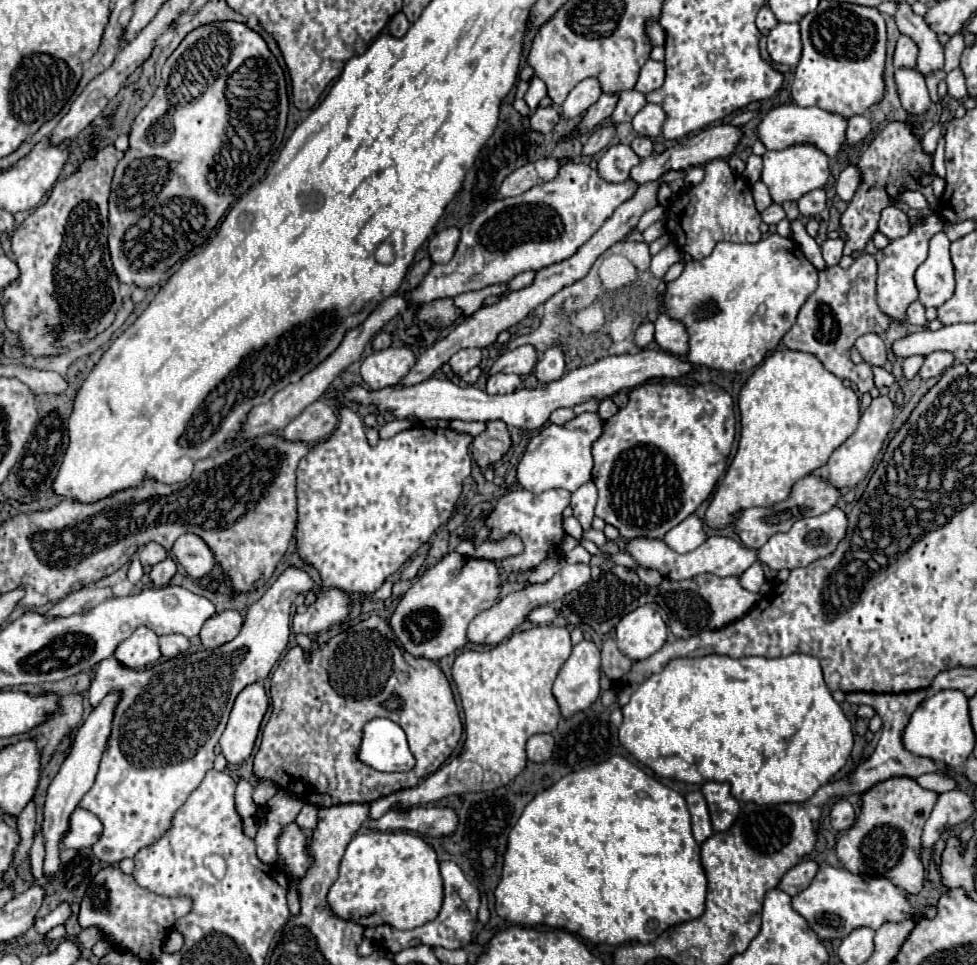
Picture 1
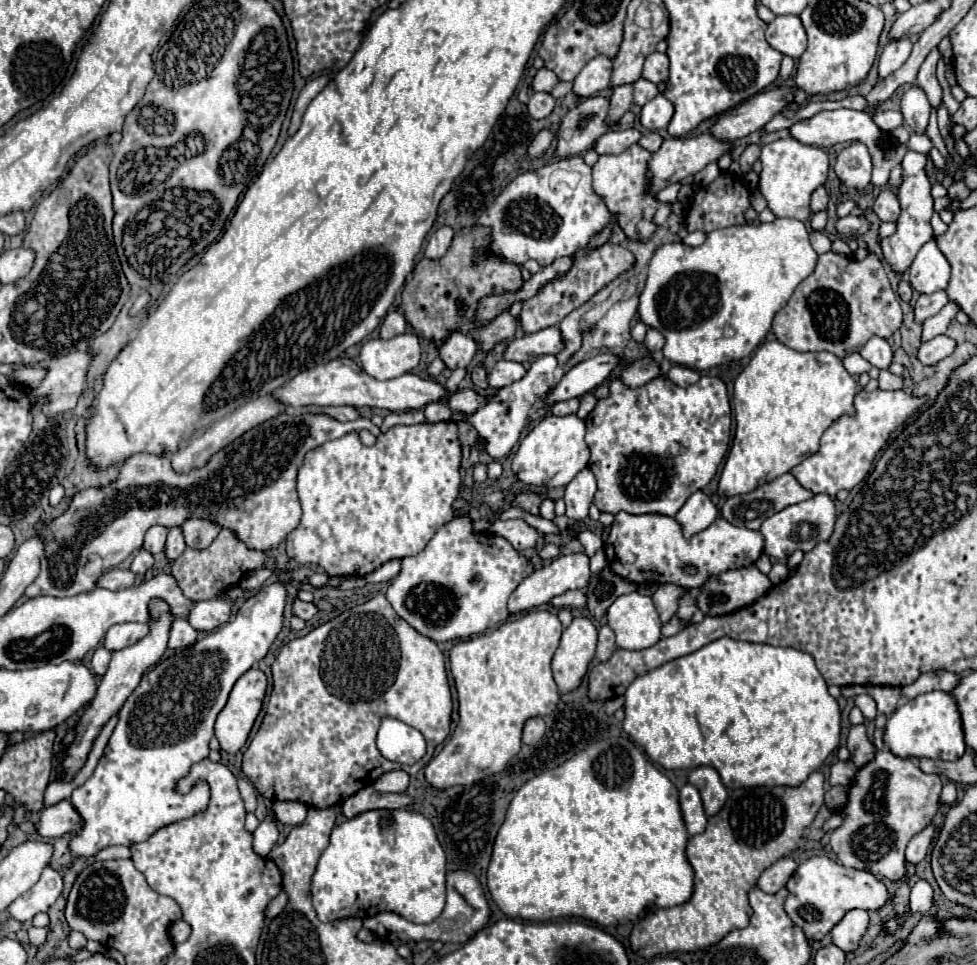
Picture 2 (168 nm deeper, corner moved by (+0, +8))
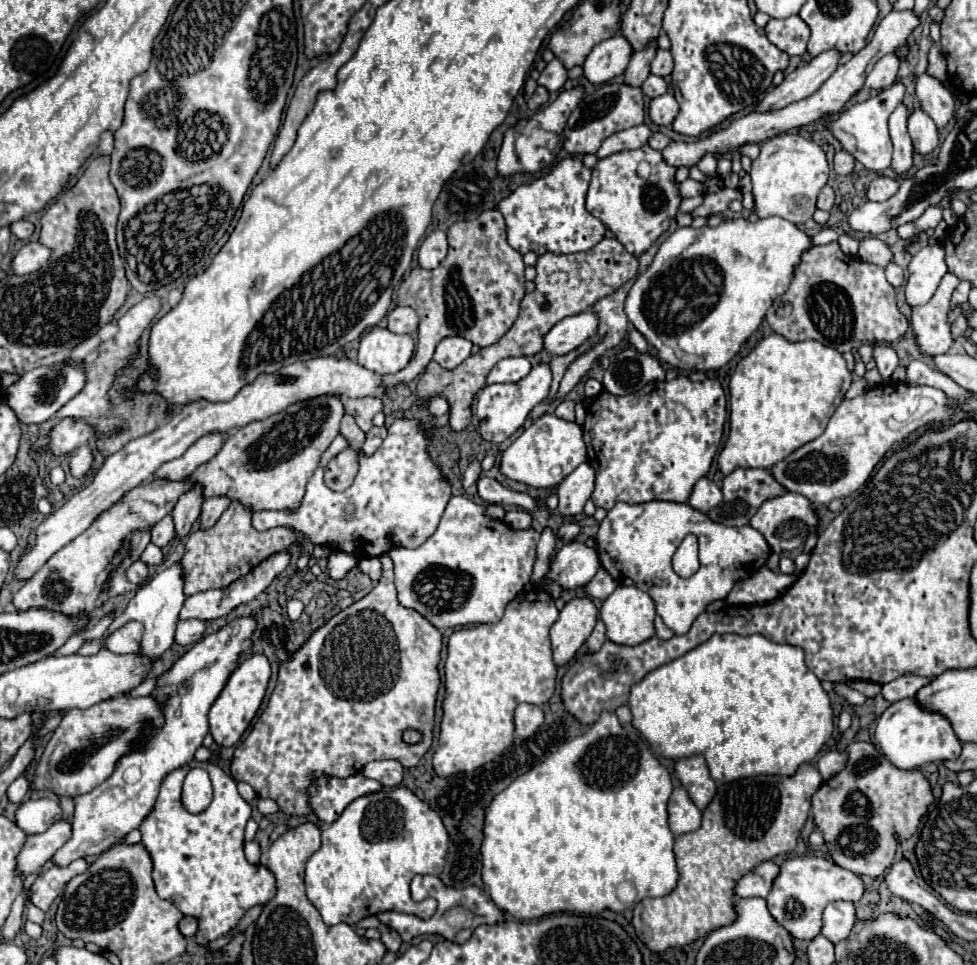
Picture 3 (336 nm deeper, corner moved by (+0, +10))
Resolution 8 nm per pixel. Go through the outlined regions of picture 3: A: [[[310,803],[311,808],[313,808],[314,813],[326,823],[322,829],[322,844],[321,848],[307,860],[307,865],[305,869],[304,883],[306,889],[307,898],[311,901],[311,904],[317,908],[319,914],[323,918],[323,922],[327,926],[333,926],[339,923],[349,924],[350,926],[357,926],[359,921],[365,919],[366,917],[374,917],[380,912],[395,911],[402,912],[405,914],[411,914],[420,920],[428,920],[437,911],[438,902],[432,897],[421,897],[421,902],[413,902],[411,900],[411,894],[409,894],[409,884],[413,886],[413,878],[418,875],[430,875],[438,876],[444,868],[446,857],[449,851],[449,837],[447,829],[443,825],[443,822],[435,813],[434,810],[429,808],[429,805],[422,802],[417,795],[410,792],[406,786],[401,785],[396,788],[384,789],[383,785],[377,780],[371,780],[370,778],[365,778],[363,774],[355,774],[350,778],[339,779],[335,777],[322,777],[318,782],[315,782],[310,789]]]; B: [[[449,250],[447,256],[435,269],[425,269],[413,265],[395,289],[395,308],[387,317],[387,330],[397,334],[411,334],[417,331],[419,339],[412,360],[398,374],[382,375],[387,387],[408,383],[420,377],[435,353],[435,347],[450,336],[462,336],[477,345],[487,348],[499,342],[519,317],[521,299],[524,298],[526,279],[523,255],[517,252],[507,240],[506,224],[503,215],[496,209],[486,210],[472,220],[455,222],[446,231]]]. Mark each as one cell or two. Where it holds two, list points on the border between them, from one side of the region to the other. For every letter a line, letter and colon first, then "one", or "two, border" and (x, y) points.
A: two, border (383, 789), (360, 795), (334, 820), (325, 825)
B: two, border (397, 305), (410, 307), (415, 312), (418, 318), (417, 330)

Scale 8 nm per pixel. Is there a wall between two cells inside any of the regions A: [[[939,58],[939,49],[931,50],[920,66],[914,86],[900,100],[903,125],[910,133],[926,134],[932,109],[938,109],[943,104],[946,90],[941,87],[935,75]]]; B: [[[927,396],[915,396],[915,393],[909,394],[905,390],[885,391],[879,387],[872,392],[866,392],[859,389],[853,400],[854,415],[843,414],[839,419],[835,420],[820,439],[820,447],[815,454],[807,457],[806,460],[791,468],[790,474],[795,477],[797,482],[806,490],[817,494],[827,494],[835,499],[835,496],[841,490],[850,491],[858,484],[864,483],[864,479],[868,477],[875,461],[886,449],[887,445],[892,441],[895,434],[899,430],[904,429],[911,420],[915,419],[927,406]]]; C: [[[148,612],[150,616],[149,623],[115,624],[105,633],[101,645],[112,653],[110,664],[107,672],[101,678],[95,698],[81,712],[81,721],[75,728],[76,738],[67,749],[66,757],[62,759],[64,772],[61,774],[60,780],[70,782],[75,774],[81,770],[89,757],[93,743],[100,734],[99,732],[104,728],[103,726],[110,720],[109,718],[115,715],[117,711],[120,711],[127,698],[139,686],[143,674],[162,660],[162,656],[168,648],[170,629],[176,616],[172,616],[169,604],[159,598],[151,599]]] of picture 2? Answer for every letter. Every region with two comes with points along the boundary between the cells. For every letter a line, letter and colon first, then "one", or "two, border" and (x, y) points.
A: two, border (914, 85), (926, 95), (926, 99), (932, 108)
B: one
C: two, border (149, 623), (148, 631), (145, 635), (131, 645), (127, 645), (112, 653)

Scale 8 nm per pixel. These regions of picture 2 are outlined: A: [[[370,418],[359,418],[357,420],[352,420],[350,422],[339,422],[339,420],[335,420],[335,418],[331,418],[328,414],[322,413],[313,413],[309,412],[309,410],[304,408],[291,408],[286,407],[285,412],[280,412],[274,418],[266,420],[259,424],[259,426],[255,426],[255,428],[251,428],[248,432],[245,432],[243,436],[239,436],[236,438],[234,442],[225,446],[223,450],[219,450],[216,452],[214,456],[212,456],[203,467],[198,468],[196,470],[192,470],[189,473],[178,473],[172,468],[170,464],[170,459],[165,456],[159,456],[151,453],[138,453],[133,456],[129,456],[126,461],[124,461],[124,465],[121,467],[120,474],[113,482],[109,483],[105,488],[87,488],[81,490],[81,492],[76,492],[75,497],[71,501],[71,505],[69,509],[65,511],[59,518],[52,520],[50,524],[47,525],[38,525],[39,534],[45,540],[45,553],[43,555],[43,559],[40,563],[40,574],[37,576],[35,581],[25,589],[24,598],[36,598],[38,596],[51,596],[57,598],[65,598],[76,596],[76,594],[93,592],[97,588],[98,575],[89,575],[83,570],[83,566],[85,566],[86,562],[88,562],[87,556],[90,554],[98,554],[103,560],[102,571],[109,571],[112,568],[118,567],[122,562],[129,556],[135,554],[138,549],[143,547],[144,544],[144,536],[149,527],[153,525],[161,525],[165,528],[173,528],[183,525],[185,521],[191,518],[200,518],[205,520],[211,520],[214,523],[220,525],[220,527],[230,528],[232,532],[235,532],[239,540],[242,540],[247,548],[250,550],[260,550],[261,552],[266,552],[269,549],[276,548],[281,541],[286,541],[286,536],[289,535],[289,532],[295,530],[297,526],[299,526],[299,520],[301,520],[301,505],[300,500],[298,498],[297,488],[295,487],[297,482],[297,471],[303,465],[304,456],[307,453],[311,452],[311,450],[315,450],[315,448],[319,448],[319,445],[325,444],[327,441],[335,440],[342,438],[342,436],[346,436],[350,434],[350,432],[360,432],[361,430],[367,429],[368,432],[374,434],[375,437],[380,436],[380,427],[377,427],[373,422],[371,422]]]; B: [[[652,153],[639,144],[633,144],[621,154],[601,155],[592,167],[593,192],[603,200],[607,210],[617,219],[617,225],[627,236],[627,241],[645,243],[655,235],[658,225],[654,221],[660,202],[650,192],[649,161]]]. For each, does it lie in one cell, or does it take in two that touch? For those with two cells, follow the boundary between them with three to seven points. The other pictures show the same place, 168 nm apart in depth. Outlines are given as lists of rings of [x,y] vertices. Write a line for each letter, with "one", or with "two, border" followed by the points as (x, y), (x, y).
A: one
B: one

